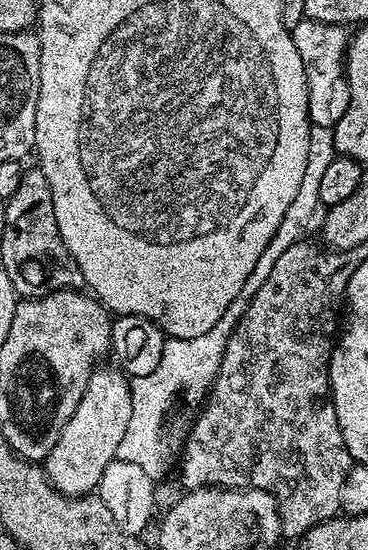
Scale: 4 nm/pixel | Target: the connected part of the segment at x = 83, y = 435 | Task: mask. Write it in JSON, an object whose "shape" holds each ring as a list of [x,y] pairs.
{"shape":[[[117,368],[111,370],[95,369],[90,377],[88,388],[72,416],[64,424],[62,435],[56,440],[52,452],[46,457],[44,469],[46,477],[56,489],[70,498],[81,498],[84,494],[97,491],[100,476],[104,476],[104,468],[118,456],[120,440],[124,440],[124,432],[128,429],[128,419],[132,417],[132,392],[130,379]]]}

